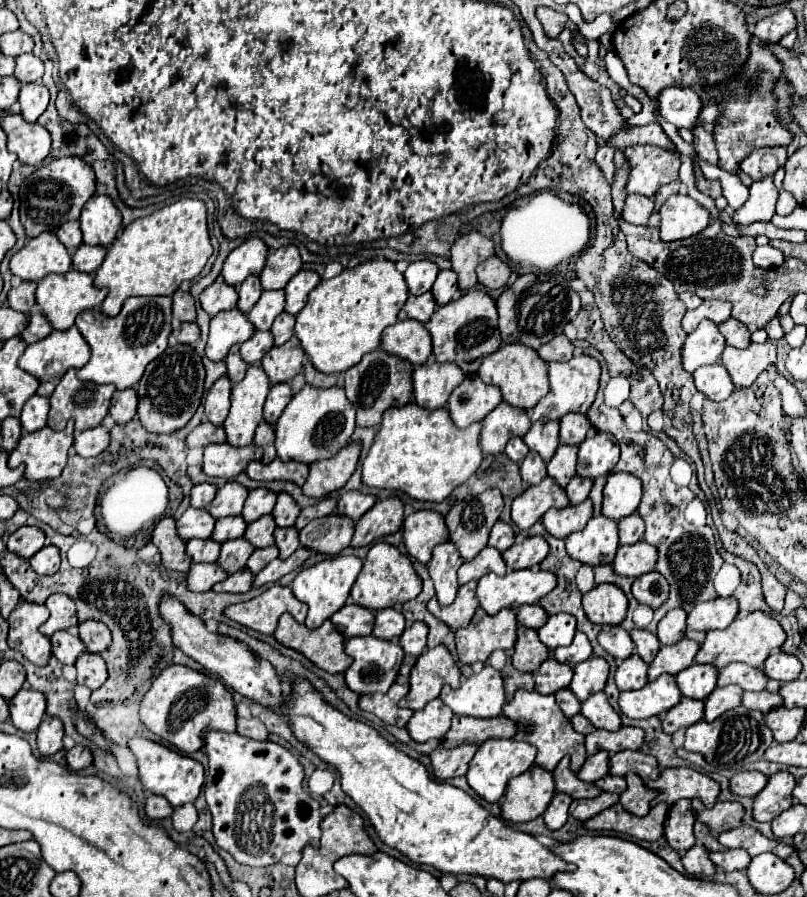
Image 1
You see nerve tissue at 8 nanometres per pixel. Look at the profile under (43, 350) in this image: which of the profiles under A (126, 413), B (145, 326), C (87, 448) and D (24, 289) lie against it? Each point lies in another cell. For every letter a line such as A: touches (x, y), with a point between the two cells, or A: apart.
A: apart
B: touches (88, 346)
C: apart
D: apart

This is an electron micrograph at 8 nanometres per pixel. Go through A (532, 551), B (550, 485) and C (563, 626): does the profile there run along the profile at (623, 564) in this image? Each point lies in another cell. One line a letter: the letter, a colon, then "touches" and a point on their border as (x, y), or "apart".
A: apart
B: apart
C: apart

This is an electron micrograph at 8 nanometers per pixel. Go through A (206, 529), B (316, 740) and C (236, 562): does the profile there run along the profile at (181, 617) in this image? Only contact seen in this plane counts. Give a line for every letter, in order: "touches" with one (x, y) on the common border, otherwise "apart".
A: apart
B: touches (280, 700)
C: apart

